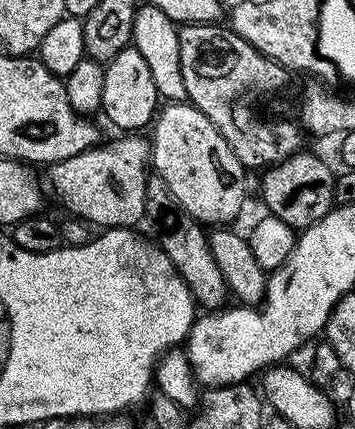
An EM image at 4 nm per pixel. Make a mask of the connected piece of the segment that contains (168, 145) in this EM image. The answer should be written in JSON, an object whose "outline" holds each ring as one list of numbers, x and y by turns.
{"outline":[[166,103,153,122,152,169,164,179,168,191,206,227,226,227,238,217,246,201,247,170,236,159,232,147,220,131,196,106,189,103]]}

